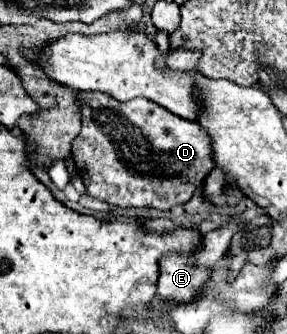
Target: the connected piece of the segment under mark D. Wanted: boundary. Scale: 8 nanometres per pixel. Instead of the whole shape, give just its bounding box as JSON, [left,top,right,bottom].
[73,92,213,210]

